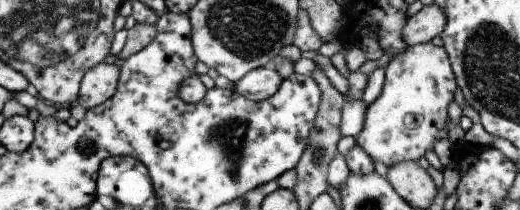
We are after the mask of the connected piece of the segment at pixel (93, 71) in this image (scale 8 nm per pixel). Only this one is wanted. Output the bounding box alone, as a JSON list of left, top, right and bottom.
[76,63,120,109]

